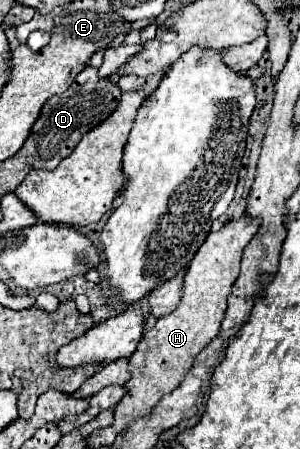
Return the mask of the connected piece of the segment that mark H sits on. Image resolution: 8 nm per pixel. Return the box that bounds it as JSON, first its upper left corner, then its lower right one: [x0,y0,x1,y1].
[112,217,257,431]

